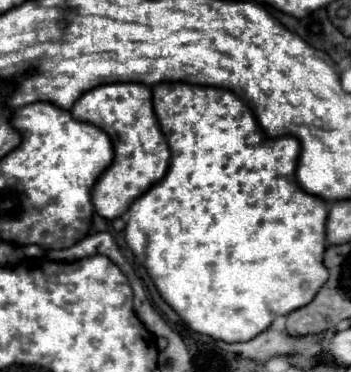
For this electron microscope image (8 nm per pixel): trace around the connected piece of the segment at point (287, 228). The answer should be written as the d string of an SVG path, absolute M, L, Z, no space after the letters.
M163 82L153 86L153 108L155 116L161 124L161 132L169 142L171 148L171 166L161 182L153 186L147 194L137 198L129 208L129 222L125 226L125 240L127 246L133 250L135 258L147 268L151 280L155 282L161 298L181 316L181 320L195 332L213 336L215 340L223 342L247 342L267 330L277 316L289 314L305 304L309 304L317 290L329 278L329 270L325 270L323 254L327 248L325 238L325 222L327 222L327 202L319 196L305 192L295 180L297 158L301 152L301 144L295 136L283 138L269 138L259 126L253 112L229 90L211 88L211 86L193 86L185 82Z

